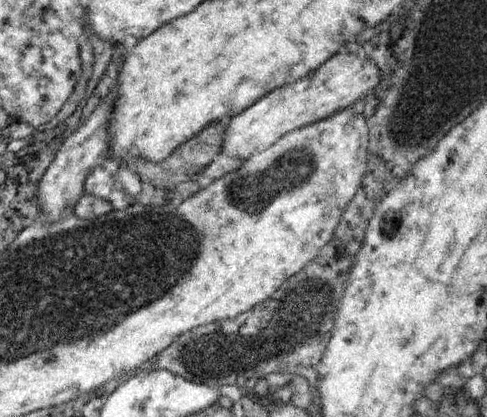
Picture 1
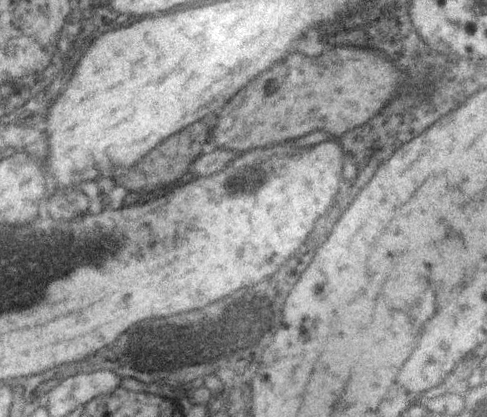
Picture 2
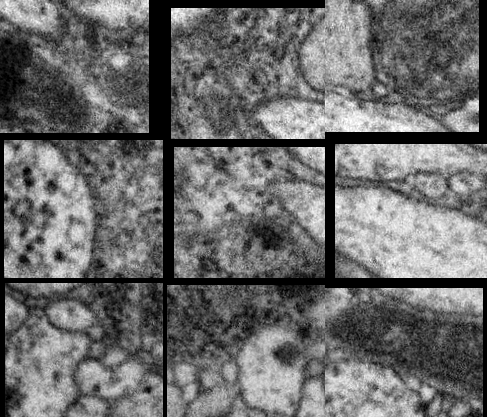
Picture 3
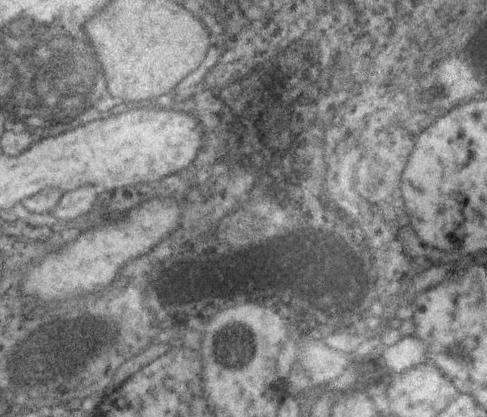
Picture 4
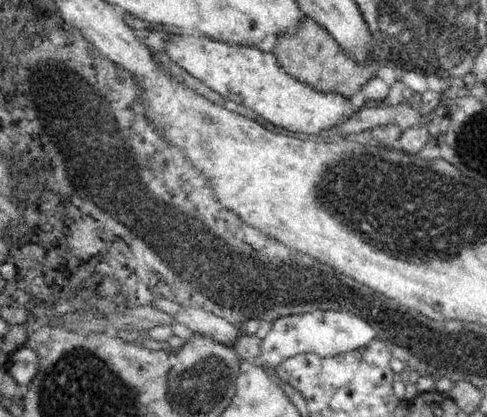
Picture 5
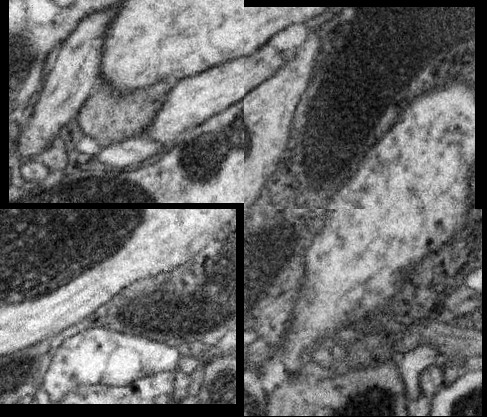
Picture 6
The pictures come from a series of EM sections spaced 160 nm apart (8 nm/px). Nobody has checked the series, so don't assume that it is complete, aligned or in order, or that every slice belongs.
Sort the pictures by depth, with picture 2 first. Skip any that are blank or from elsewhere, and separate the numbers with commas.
2, 1, 6, 5, 3, 4

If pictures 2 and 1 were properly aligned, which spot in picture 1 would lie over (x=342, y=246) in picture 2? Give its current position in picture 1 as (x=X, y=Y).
(x=380, y=233)

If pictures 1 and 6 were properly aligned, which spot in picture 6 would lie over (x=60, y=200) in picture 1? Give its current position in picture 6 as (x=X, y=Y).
(x=14, y=175)

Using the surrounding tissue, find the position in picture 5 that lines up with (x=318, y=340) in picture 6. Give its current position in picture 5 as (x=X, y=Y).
(x=124, y=324)

